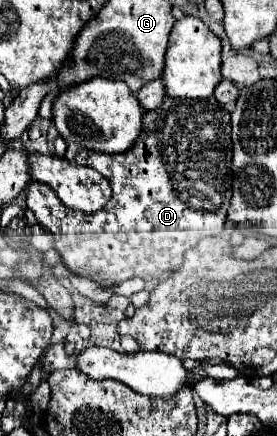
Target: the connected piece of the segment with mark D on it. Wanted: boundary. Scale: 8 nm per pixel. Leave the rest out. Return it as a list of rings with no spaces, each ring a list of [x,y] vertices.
[[[167,96],[159,110],[143,114],[143,130],[127,154],[99,154],[69,144],[65,160],[101,172],[113,190],[107,208],[95,214],[83,214],[63,206],[55,190],[43,182],[31,182],[27,186],[27,208],[55,236],[55,250],[61,254],[63,264],[77,276],[91,278],[107,288],[133,276],[159,280],[161,274],[179,270],[185,252],[199,240],[223,232],[231,200],[231,122],[227,108],[215,98],[181,100]]]

